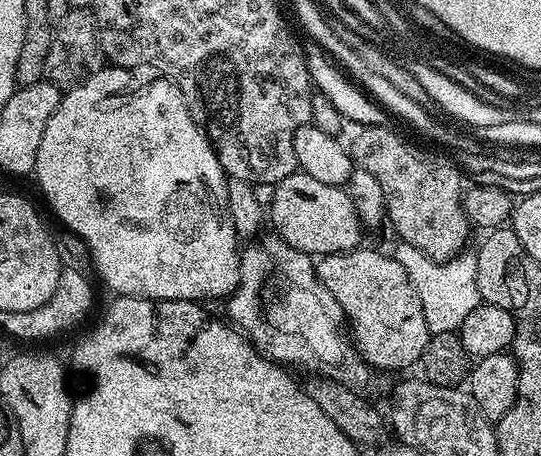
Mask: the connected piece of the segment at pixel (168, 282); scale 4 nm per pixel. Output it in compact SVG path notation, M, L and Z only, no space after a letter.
M104 67L62 96L59 107L55 107L55 115L47 119L43 143L39 143L39 155L33 168L37 185L41 188L46 203L53 208L54 215L70 229L68 232L72 236L80 237L86 250L89 248L98 275L105 280L107 288L114 289L114 294L123 297L146 297L152 301L210 303L209 301L215 300L216 297L227 299L236 291L241 278L241 249L235 223L231 223L231 207L227 207L229 181L225 168L219 163L217 152L205 138L204 131L197 126L189 113L187 103L176 85L168 77L157 75L154 76L154 81L149 81L137 89L137 76L132 69Z

